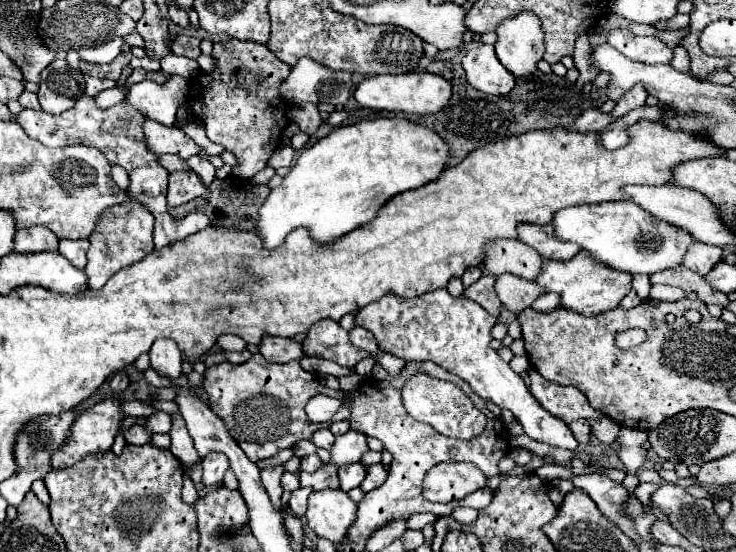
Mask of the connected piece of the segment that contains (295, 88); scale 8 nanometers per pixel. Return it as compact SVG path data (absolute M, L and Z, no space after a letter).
M300 57L296 67L290 71L288 79L282 83L280 93L282 97L292 103L300 105L304 101L308 103L332 103L332 105L344 105L354 91L354 75L348 71L334 71L322 63L314 63L310 57Z

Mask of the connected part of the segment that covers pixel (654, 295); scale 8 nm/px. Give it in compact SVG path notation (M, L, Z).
M654 285L650 289L650 299L654 301L676 301L676 299L684 299L684 291L678 291L678 287L662 287L662 285Z

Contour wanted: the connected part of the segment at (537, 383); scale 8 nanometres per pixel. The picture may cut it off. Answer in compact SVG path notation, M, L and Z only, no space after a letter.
M536 369L530 371L530 393L538 399L538 403L560 417L566 423L576 419L600 419L602 413L592 409L586 395L582 395L576 387L564 387L544 379Z

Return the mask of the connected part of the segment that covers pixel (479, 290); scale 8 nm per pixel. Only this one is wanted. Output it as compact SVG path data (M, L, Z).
M482 275L472 287L464 291L464 297L478 301L492 317L498 317L502 313L502 301L494 291L494 283L496 283L494 275Z

